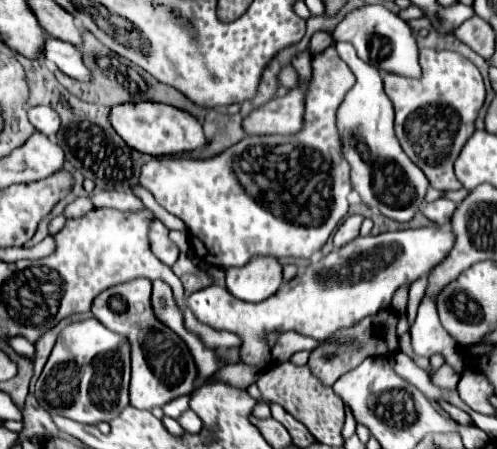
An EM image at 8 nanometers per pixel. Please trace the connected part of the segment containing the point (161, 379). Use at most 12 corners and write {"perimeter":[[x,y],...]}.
{"perimeter":[[151,280],[103,290],[93,316],[131,342],[129,402],[191,394],[187,344],[151,310]]}

